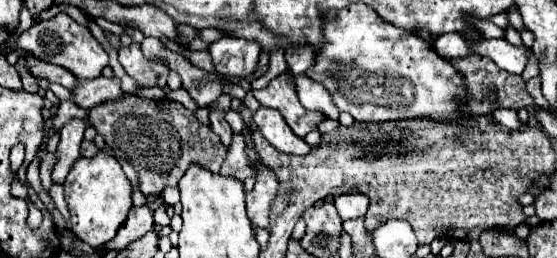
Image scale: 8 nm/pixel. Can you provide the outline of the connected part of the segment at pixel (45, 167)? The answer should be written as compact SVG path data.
M47 154L39 165L39 175L42 186L45 190L49 191L51 186L53 185L53 178L51 178L51 170L53 170L53 166L55 166L55 162L57 162L57 158L55 158L55 154Z

